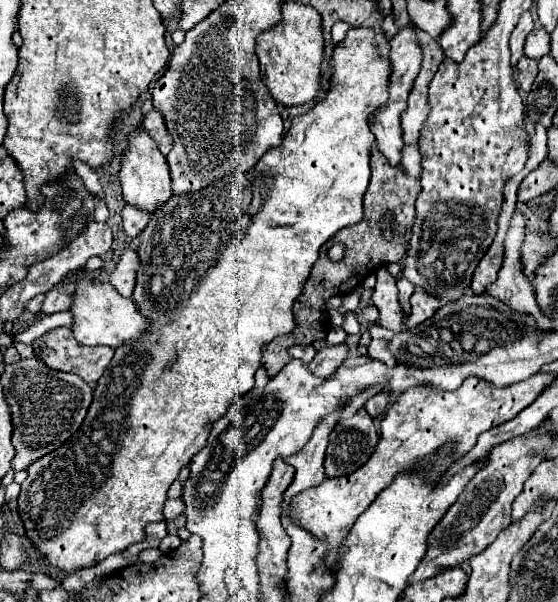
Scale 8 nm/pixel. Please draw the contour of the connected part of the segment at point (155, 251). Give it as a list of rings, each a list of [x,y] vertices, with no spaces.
[[[353,27],[347,31],[345,39],[335,45],[333,59],[331,59],[331,87],[323,101],[319,101],[313,109],[303,113],[301,117],[295,117],[291,121],[289,131],[283,137],[283,143],[275,149],[269,149],[255,167],[251,167],[247,173],[233,171],[215,183],[203,187],[195,193],[181,193],[171,195],[163,205],[157,207],[147,227],[141,231],[137,255],[139,255],[139,271],[137,271],[137,285],[133,291],[133,301],[137,305],[137,311],[147,317],[149,329],[141,339],[127,341],[121,347],[115,349],[113,361],[107,365],[105,373],[101,375],[95,391],[93,391],[93,403],[87,411],[87,417],[81,425],[81,429],[65,441],[59,449],[53,453],[37,459],[27,469],[27,479],[21,483],[21,493],[17,499],[19,505],[19,517],[25,523],[27,537],[35,543],[39,551],[61,571],[79,571],[83,567],[97,565],[111,553],[127,549],[131,543],[139,543],[145,539],[145,525],[163,521],[163,505],[167,499],[167,491],[171,483],[177,479],[179,471],[189,465],[191,457],[203,447],[209,435],[209,425],[219,419],[229,405],[233,403],[233,397],[239,397],[247,393],[253,387],[253,377],[257,367],[261,365],[261,351],[267,343],[271,343],[279,335],[287,335],[295,327],[293,319],[293,303],[303,291],[303,283],[309,277],[309,271],[313,263],[319,257],[319,249],[325,241],[329,241],[339,229],[355,225],[363,219],[363,195],[369,185],[369,151],[371,143],[375,141],[373,133],[367,127],[367,121],[375,109],[385,105],[387,101],[387,87],[389,87],[389,39],[383,35],[381,29],[363,29]]]

